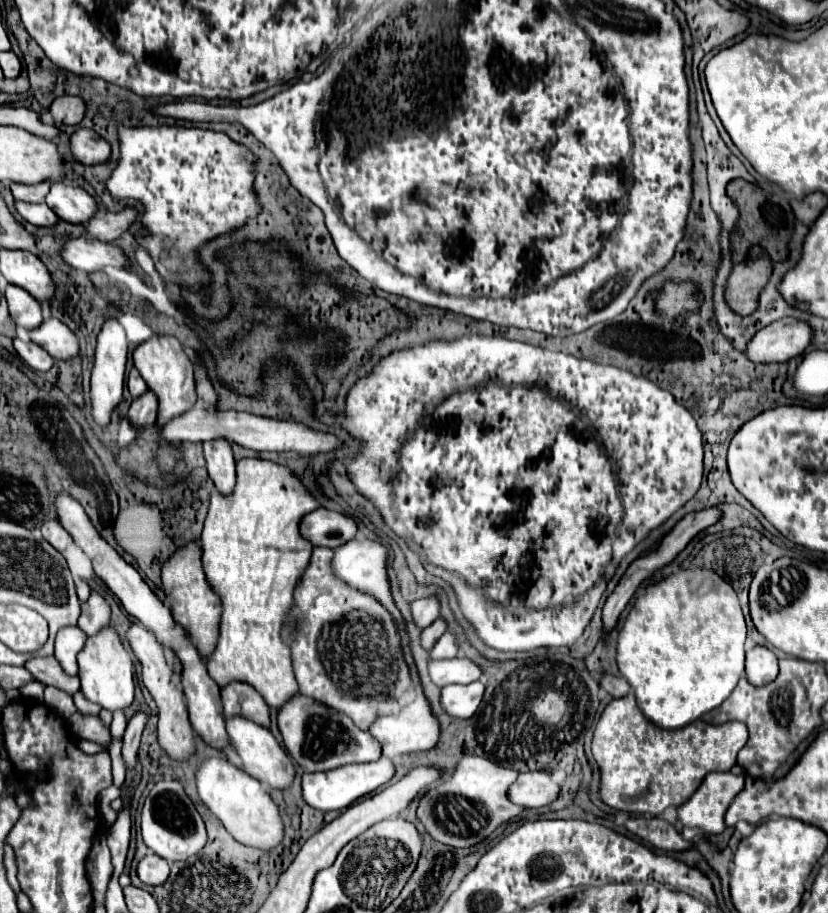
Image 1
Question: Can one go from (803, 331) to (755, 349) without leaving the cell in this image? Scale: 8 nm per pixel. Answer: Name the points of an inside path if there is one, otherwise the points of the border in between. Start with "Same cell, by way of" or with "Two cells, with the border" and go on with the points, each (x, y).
Same cell, by way of (786, 333), (768, 352)

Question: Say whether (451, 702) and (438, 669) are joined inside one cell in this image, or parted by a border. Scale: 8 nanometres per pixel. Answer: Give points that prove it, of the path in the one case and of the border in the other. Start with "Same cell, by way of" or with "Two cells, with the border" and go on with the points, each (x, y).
Two cells, with the border (441, 689), (447, 685), (466, 685), (471, 684), (476, 680), (482, 680)

